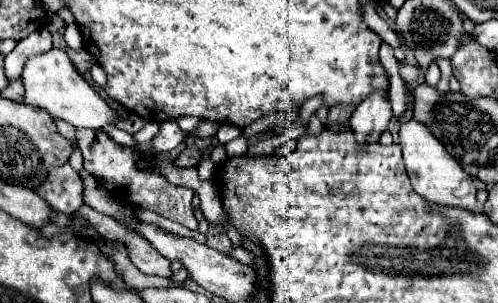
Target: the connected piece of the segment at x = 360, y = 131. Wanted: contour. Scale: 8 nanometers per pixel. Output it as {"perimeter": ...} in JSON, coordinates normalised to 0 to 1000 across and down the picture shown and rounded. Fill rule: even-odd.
{"perimeter":[[[751,294],[723,340],[723,353],[715,353],[703,393],[703,419],[715,432],[715,452],[723,465],[755,472],[767,432],[775,432],[783,386],[787,386],[787,353],[771,314],[771,294]]]}

